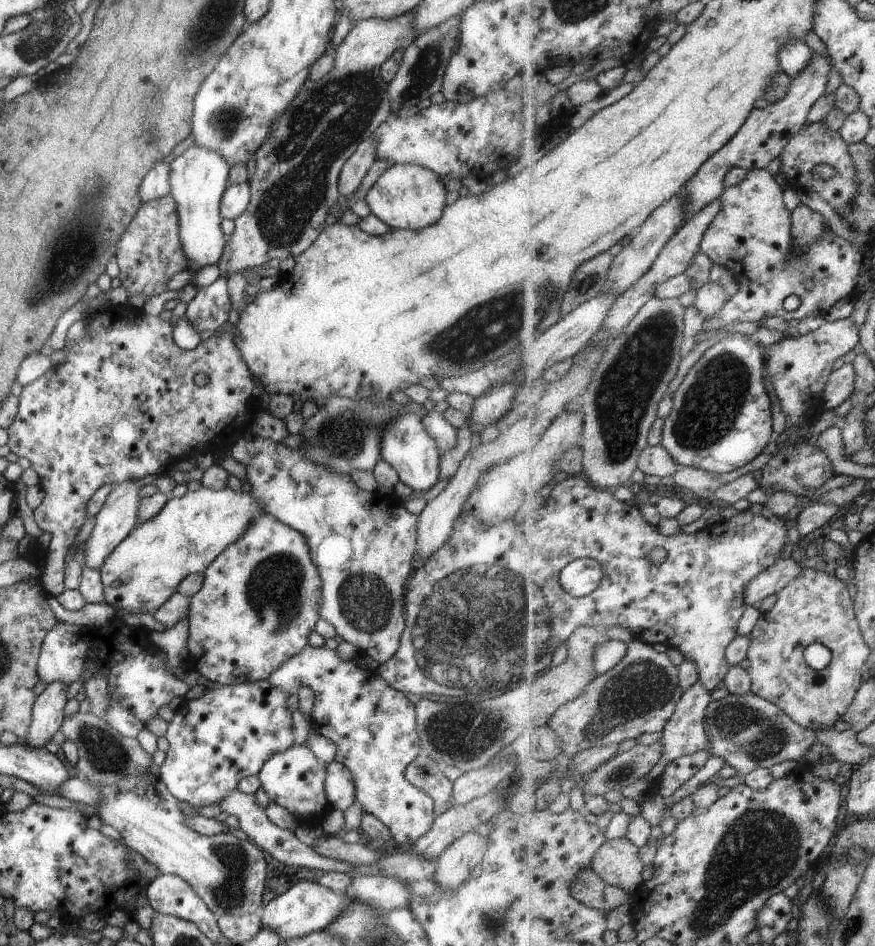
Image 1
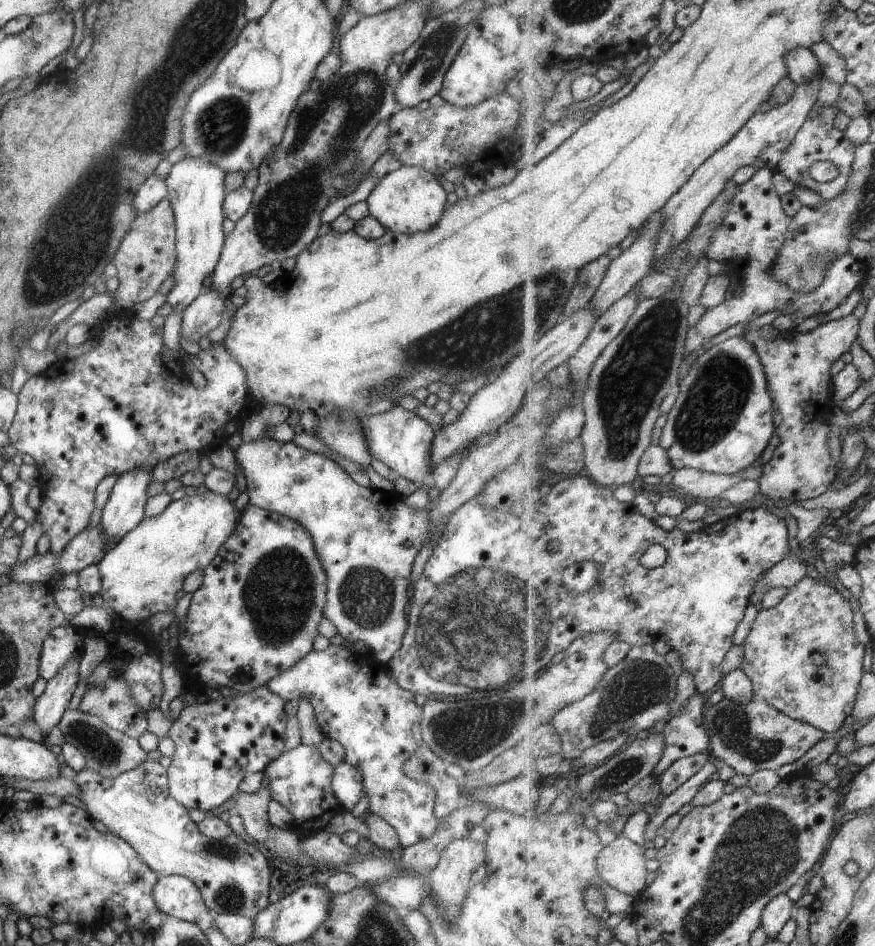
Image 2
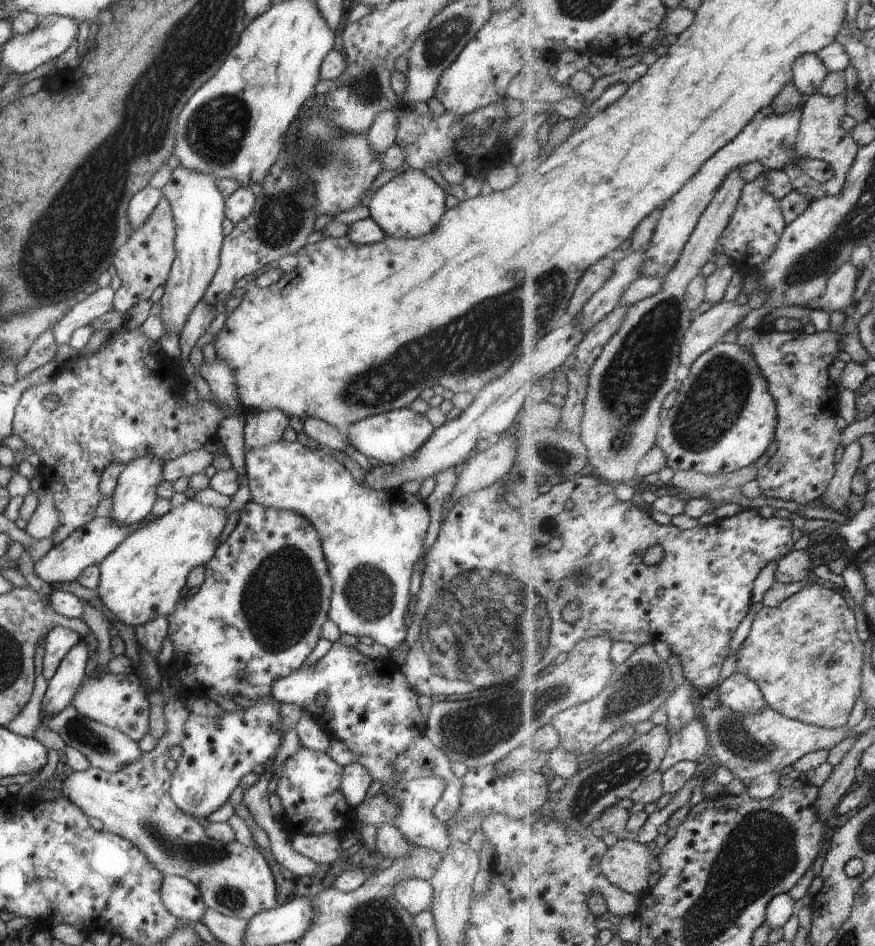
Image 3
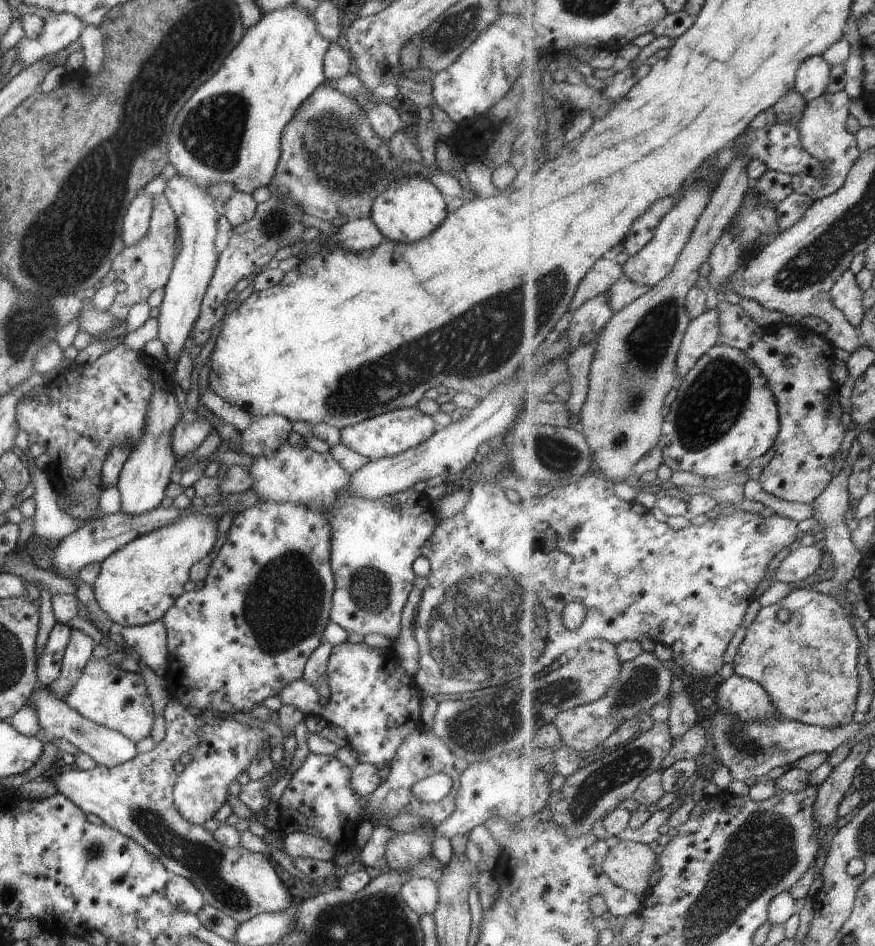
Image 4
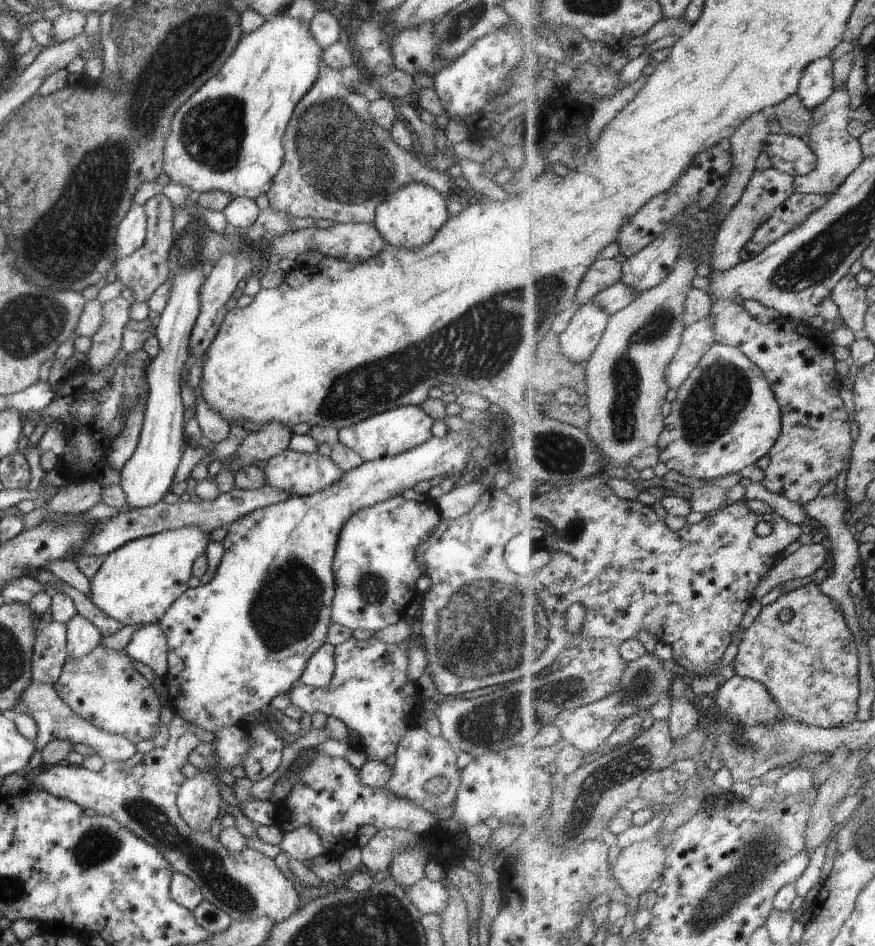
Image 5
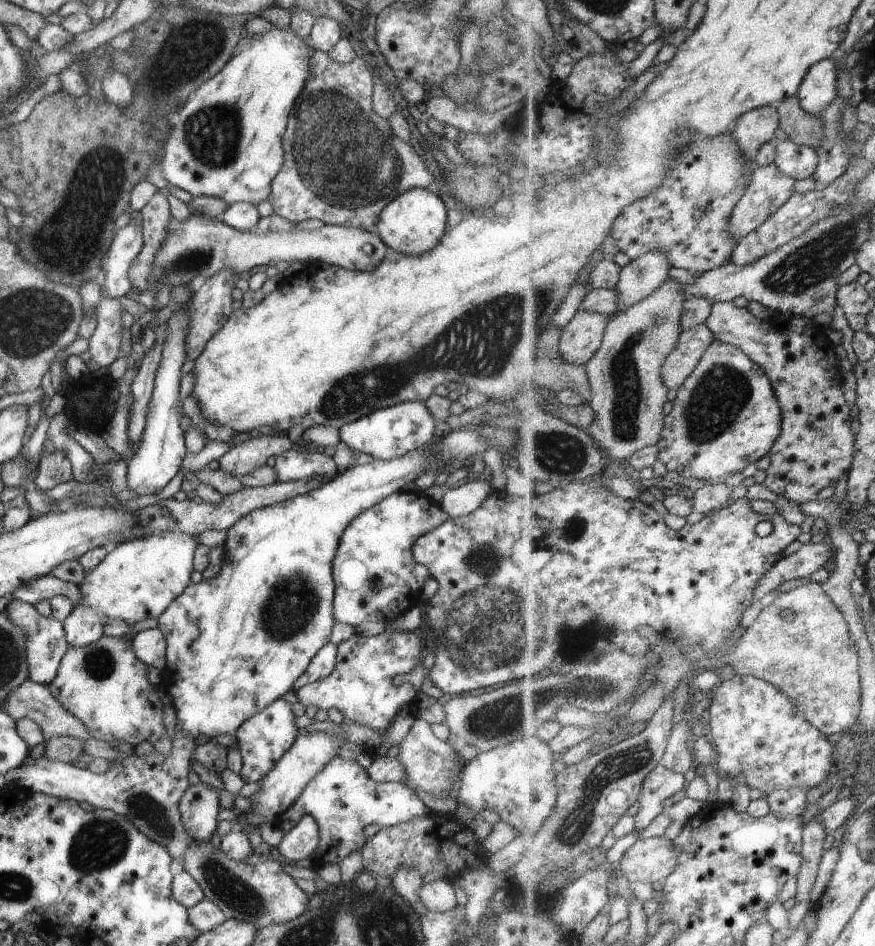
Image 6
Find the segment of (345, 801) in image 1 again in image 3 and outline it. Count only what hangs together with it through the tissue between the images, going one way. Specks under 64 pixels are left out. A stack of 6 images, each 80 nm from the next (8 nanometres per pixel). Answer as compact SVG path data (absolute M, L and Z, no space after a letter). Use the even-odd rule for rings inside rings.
M351 762L342 767L339 788L350 808L355 809L364 800L363 797L371 781L369 771L359 763Z

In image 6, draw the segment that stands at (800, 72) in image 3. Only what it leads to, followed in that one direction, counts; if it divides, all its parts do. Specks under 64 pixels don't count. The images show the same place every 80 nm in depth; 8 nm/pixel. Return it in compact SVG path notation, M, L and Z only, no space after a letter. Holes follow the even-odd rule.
M827 59L810 68L798 92L801 108L821 119L838 97L838 66Z

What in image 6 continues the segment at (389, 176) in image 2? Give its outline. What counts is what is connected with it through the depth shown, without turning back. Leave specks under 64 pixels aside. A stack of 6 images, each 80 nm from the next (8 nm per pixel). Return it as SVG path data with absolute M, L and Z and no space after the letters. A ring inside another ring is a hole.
M412 188L388 202L377 215L375 234L386 244L387 248L407 254L418 255L431 250L444 235L447 225L443 202L438 194L427 189Z

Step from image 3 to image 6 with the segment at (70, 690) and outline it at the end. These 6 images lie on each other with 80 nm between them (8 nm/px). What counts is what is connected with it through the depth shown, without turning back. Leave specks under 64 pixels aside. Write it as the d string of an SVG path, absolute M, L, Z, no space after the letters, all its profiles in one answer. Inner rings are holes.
M161 531L113 546L97 566L84 573L78 585L81 600L74 603L61 622L68 644L80 647L97 640L106 620L133 624L144 618L157 618L190 583L196 537L181 531Z

